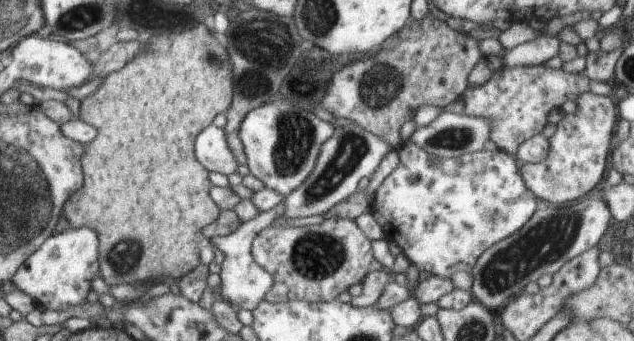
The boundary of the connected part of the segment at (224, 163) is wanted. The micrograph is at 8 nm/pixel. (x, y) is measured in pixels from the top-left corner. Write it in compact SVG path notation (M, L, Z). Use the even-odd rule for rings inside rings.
M208 126L196 140L196 158L206 170L222 174L237 172L239 162L230 150L227 134L218 126Z

